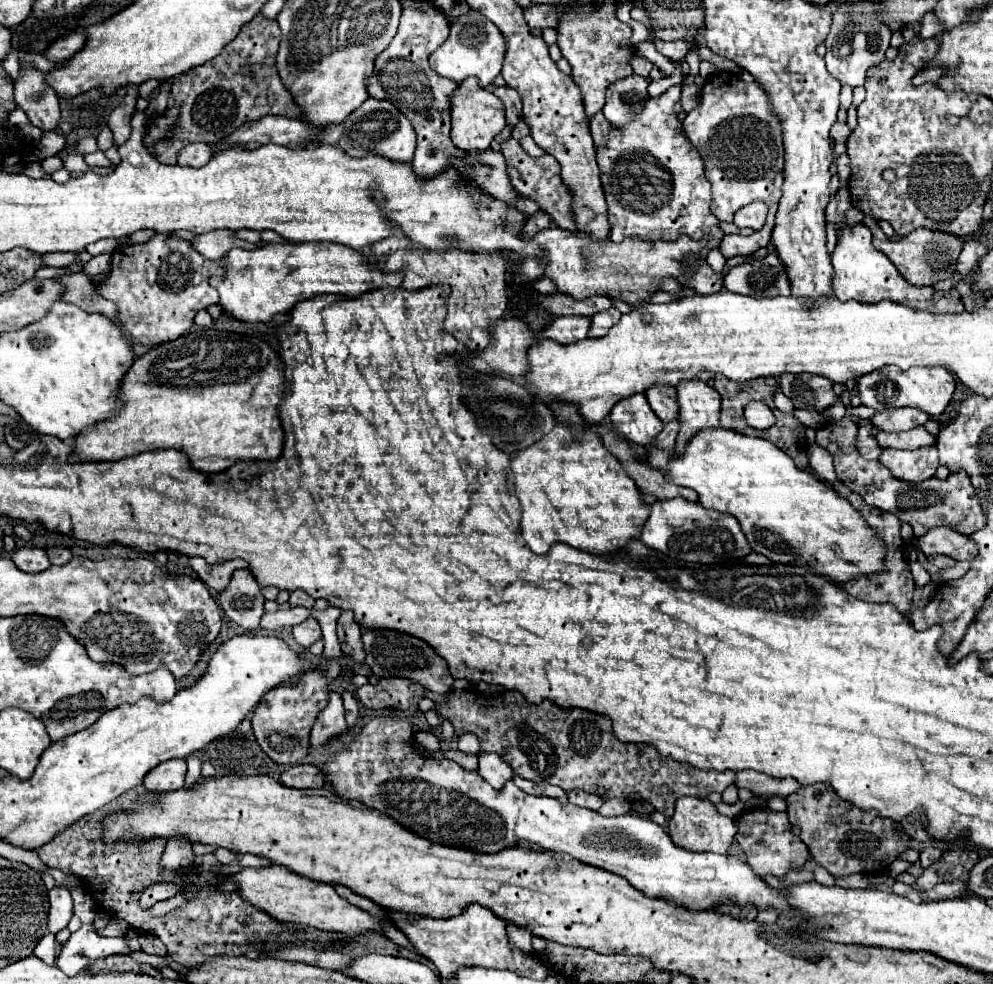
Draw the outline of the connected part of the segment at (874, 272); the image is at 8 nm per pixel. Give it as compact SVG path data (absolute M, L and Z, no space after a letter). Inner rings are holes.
M857 224L855 228L843 228L839 242L835 246L835 252L831 254L833 264L833 294L839 300L857 300L857 302L879 302L879 300L893 300L907 304L917 310L927 312L963 312L963 302L957 296L955 290L949 290L945 294L939 294L935 288L917 288L911 286L899 270L895 270L895 264L881 254L881 250L875 250L871 244L871 230L863 224Z

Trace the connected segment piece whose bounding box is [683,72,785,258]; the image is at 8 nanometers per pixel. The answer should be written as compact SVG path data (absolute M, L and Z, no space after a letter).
M723 72L705 82L699 96L699 106L685 116L683 128L687 138L699 150L705 162L705 176L713 186L711 212L719 220L733 220L733 214L739 208L757 200L767 202L769 206L765 228L761 228L759 232L751 236L723 236L719 246L723 256L731 258L737 254L753 254L759 248L767 246L771 240L775 212L781 198L781 190L773 186L773 178L775 174L783 172L785 164L781 120L775 116L769 96L763 92L759 84L747 84L739 76Z

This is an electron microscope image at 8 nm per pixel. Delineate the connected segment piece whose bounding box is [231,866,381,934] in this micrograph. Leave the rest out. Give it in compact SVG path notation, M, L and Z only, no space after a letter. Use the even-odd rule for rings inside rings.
M261 866L261 868L243 868L231 874L237 884L237 892L251 906L267 912L271 918L281 922L299 922L307 926L315 926L327 932L343 932L343 934L361 934L367 930L381 932L381 920L359 910L341 898L331 884L315 882L305 876L299 876L283 866Z

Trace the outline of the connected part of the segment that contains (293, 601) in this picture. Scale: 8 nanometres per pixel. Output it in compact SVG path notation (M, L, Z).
M295 590L295 592L291 592L291 596L289 596L289 604L291 606L305 606L305 608L313 608L313 604L315 604L315 598L311 598L307 592L303 592L303 590Z

